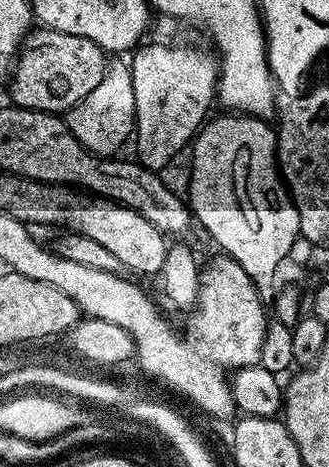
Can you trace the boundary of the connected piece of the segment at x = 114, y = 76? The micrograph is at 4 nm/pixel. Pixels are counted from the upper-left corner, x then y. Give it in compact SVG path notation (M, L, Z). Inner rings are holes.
M124 58L117 59L108 64L105 69L103 81L67 112L67 122L71 133L94 155L102 157L112 156L125 143L125 138L132 136L137 121L137 90L133 84L133 73Z

